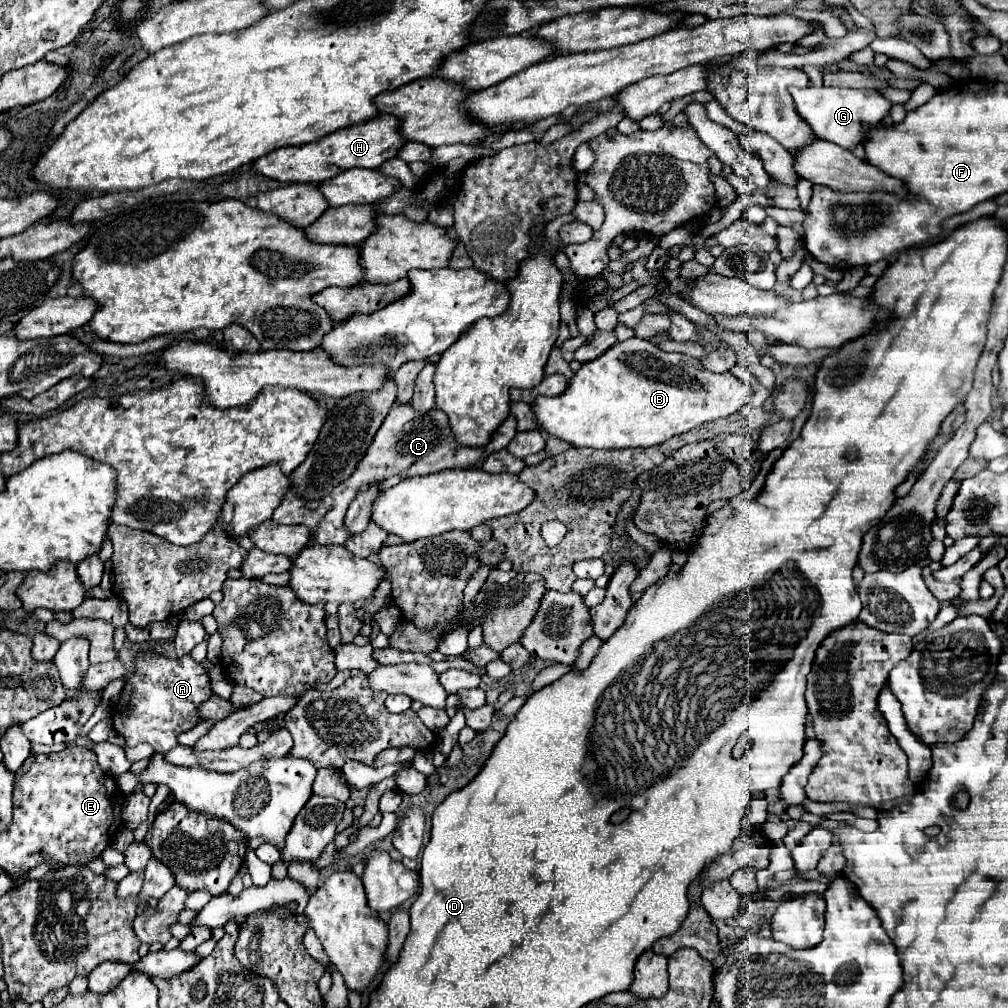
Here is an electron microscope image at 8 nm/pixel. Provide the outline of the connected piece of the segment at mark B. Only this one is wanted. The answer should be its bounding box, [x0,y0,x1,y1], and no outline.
[531,338,751,448]

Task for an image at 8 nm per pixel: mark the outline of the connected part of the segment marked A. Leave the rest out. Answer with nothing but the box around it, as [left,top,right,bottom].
[111,650,213,754]

